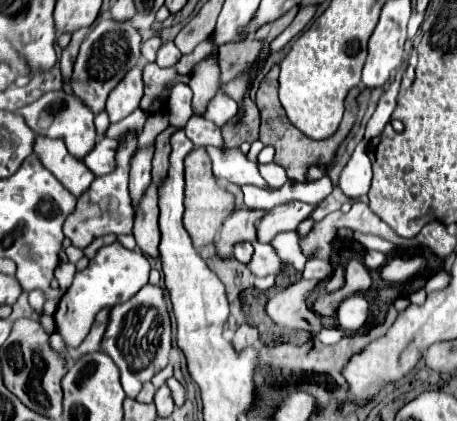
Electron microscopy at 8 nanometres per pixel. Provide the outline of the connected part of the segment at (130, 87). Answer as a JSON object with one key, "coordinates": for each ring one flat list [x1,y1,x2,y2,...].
{"coordinates":[[136,64,126,76,114,86,112,94,108,96,106,110,110,114,110,122,120,122,128,114,132,114,138,108,138,102,142,98,142,64]]}

